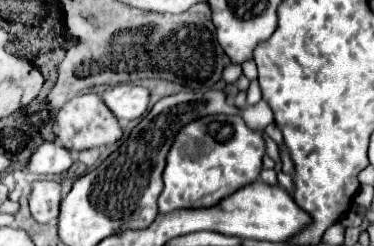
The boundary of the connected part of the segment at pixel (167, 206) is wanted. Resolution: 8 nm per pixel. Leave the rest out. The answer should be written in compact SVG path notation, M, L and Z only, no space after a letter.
M206 115L184 125L176 133L166 157L166 167L162 173L164 191L158 199L160 213L212 207L236 189L258 181L264 153L266 147L262 135L248 129L240 115Z

